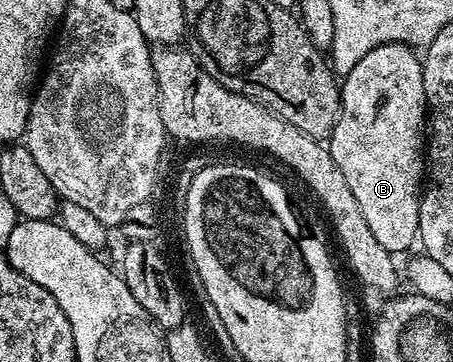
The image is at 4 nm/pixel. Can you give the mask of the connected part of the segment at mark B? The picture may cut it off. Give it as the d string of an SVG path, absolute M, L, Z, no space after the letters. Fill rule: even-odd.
M383 43L370 49L370 53L366 53L366 57L362 57L362 61L358 61L358 65L354 65L354 69L350 69L350 73L343 76L340 88L340 116L326 146L328 152L334 157L334 165L342 169L342 177L346 177L346 182L354 193L354 201L358 201L358 209L362 209L362 217L366 217L366 225L370 225L370 233L374 233L374 237L382 244L382 249L399 253L406 250L411 243L415 244L420 229L418 217L420 216L422 180L426 175L426 104L424 102L424 65L421 56L413 48L406 43Z

